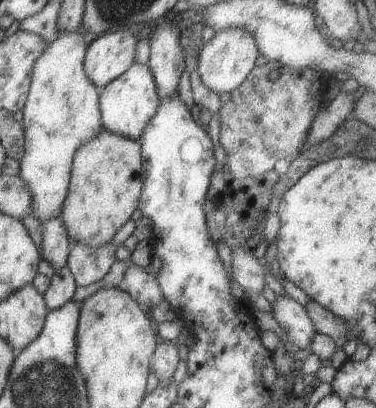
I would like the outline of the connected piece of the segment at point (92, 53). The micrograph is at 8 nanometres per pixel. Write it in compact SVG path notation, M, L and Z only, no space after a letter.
M127 30L106 32L88 44L84 73L97 89L119 77L134 62L137 37Z

